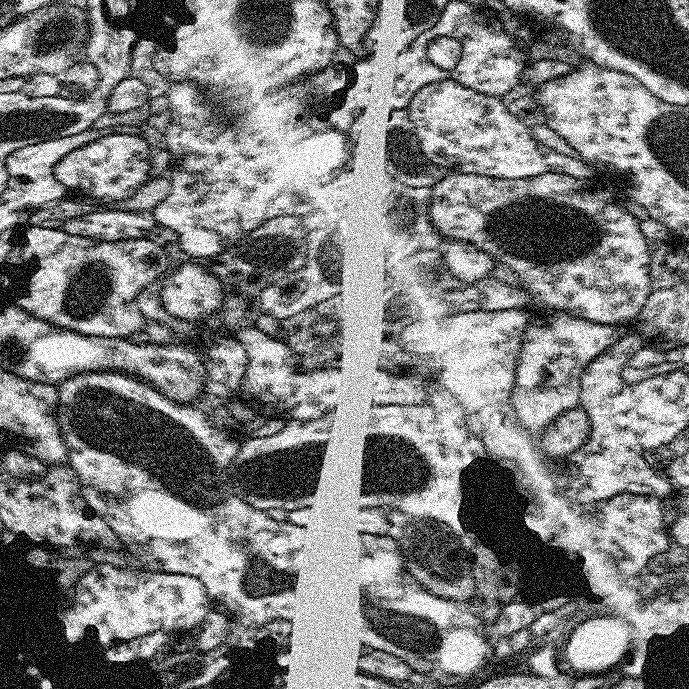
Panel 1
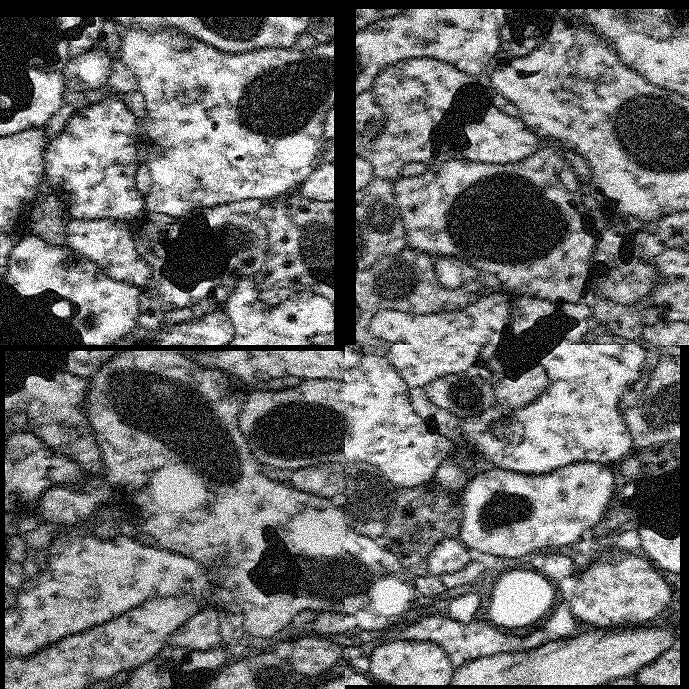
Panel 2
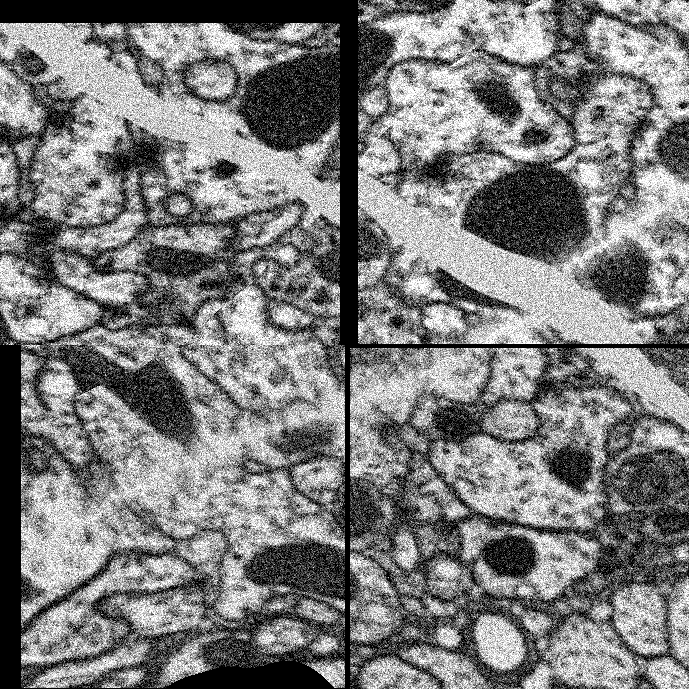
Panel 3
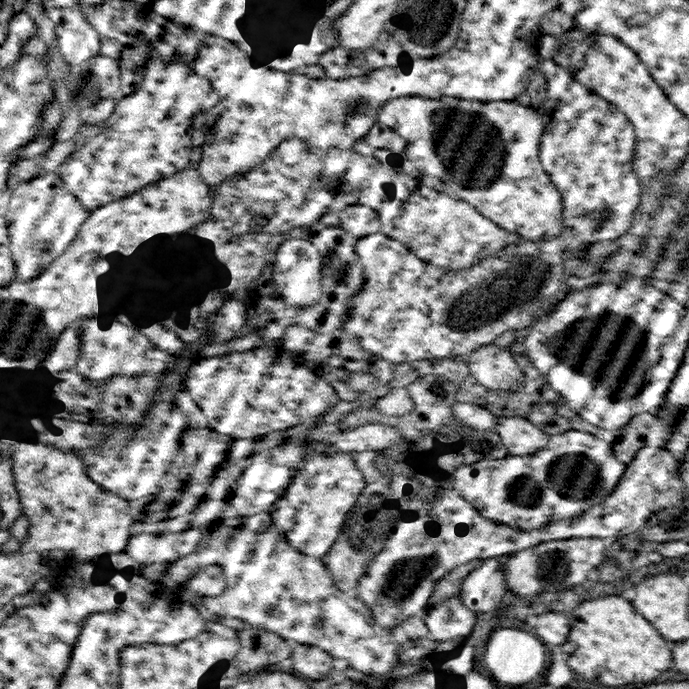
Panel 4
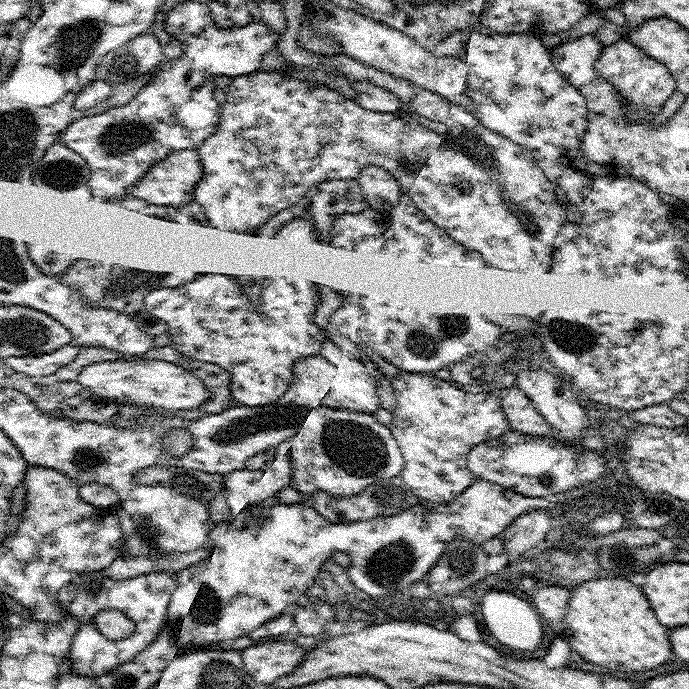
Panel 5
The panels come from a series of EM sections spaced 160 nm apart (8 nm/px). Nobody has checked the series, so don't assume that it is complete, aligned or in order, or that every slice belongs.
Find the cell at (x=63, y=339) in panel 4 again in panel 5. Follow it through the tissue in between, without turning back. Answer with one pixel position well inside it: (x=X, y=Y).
(x=40, y=366)

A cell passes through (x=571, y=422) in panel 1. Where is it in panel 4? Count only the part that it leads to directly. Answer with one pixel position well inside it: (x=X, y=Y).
(x=522, y=437)

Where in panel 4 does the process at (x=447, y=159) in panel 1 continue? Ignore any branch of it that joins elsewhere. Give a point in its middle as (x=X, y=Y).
(x=488, y=153)

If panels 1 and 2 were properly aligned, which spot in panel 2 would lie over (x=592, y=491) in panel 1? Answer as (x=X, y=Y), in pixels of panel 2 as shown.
(x=550, y=451)

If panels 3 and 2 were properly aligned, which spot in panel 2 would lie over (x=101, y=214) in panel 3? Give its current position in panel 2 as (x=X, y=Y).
(x=124, y=201)

